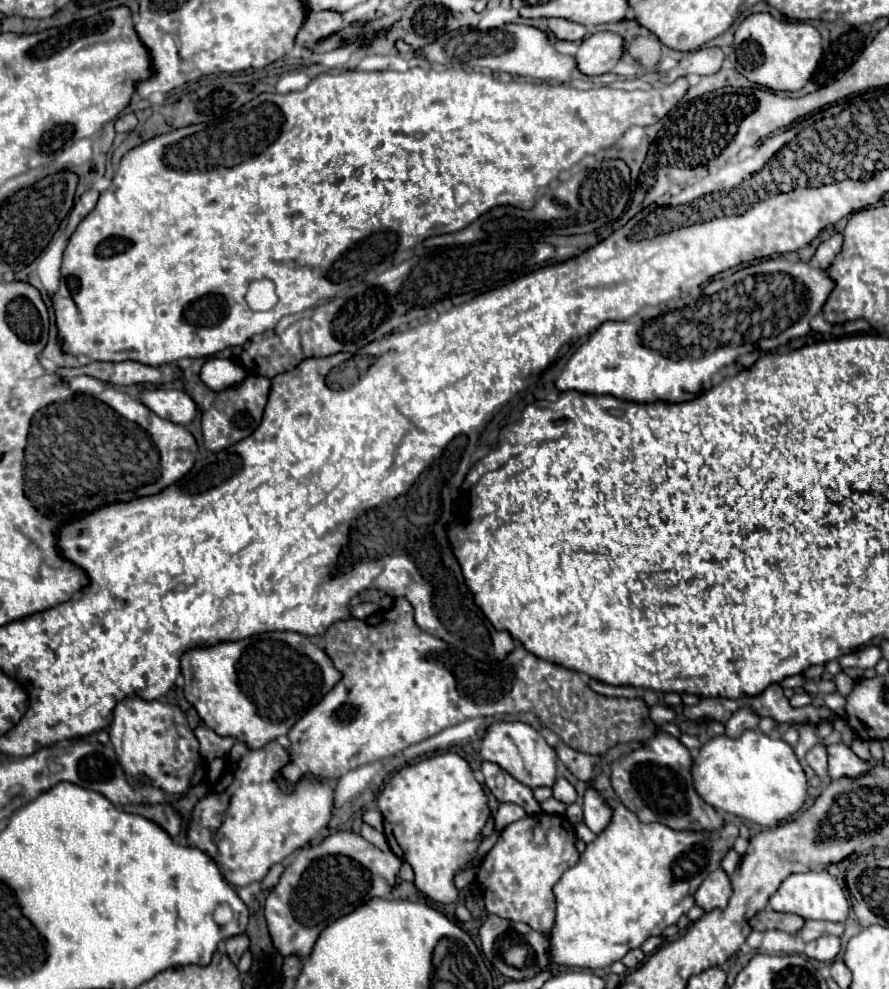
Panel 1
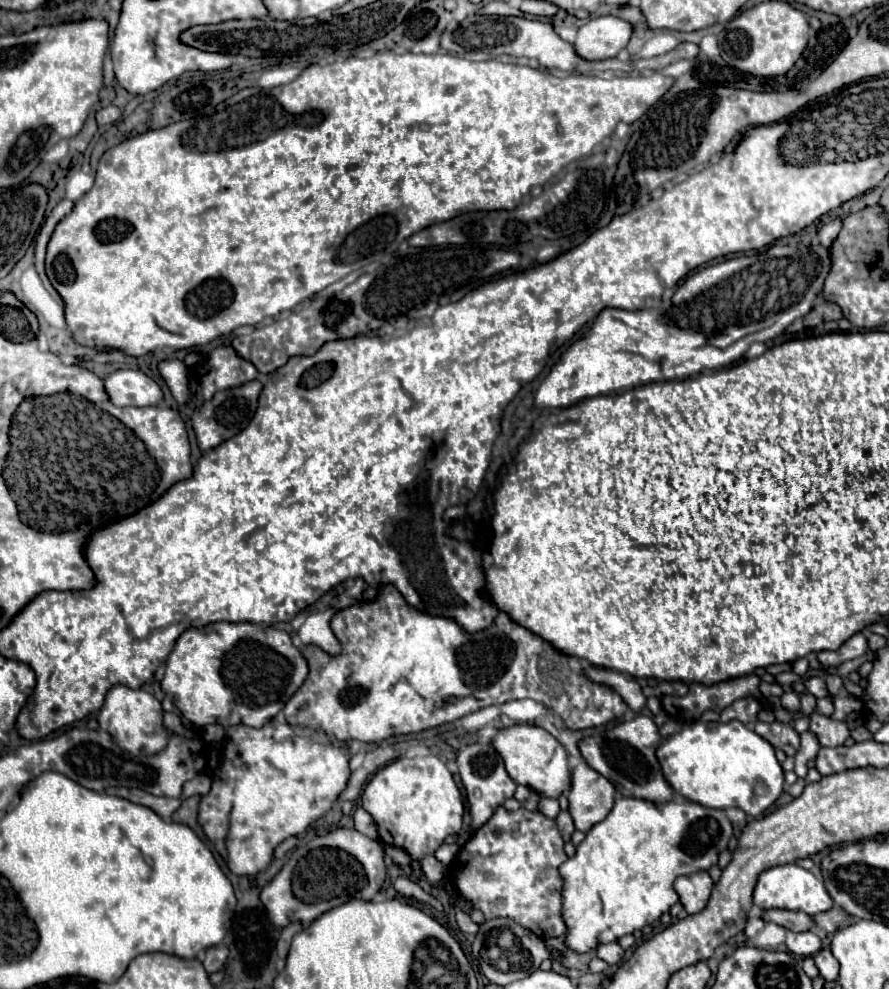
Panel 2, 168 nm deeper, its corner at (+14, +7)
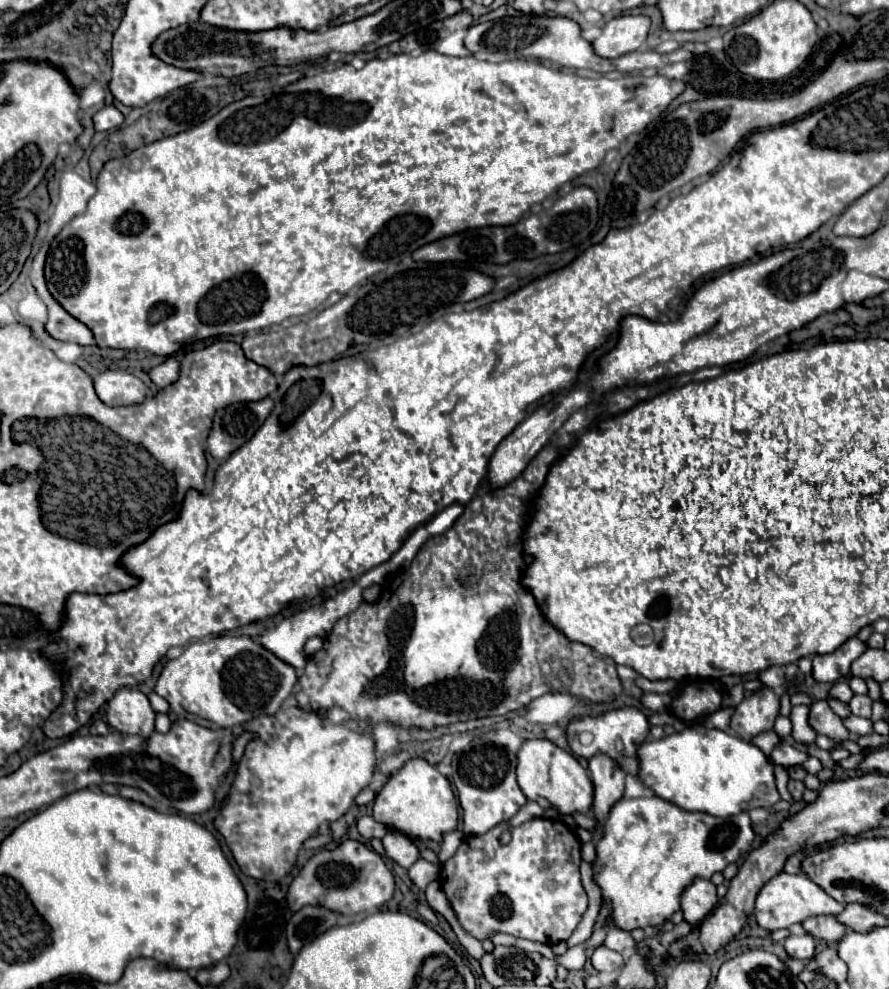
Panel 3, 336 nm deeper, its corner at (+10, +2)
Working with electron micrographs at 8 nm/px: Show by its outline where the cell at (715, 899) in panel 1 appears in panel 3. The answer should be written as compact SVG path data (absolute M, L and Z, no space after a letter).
M695 878L695 882L681 894L683 918L695 926L717 906L717 902L715 884L705 878Z

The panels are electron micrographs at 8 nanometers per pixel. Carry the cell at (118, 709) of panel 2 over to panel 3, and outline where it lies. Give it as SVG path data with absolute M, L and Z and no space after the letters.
M121 688L107 702L109 726L123 734L139 734L147 738L155 730L155 712L149 698L137 688Z

